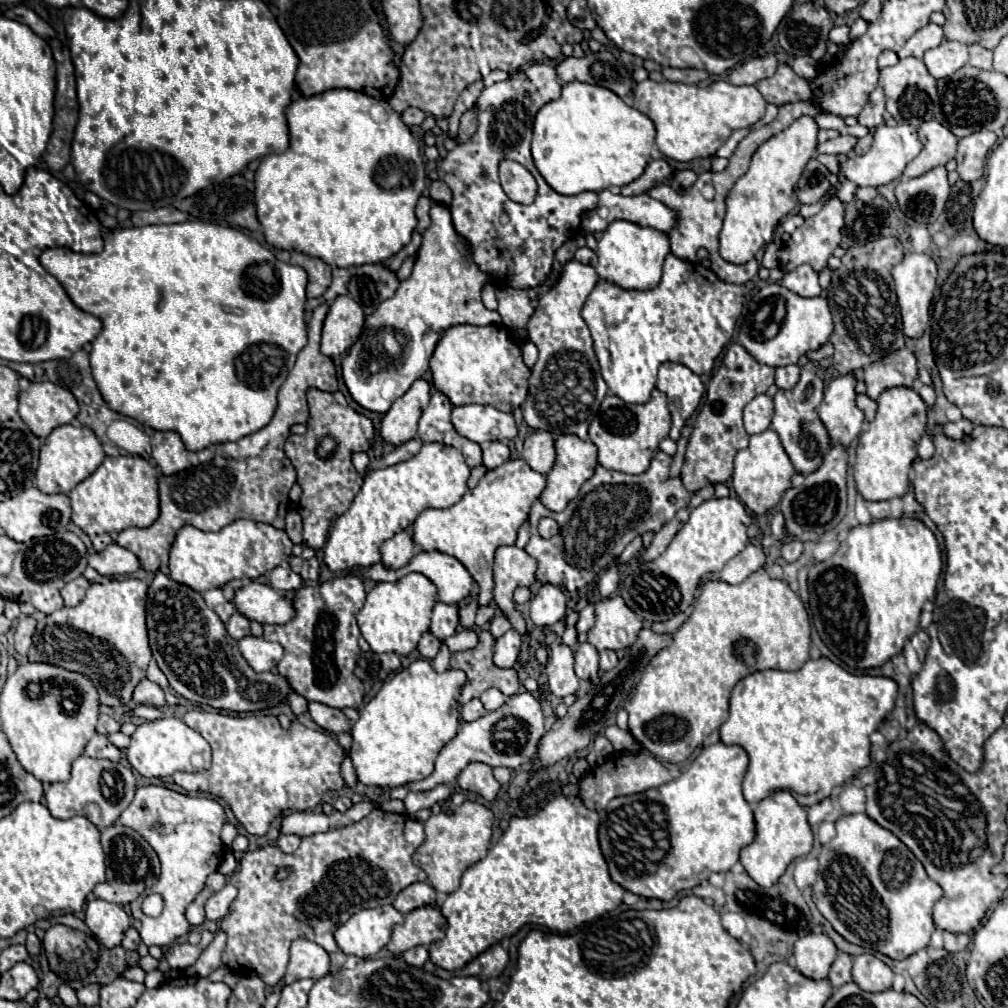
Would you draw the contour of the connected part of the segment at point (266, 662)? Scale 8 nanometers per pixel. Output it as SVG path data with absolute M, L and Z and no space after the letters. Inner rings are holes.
M256 636L242 638L238 642L238 648L254 672L268 672L268 670L276 668L276 664L284 656L284 648L280 644L268 642L264 638L256 638Z

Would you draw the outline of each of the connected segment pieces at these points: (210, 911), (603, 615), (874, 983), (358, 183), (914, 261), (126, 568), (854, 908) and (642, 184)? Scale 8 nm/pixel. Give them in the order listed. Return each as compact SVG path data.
M226 884L220 892L212 894L208 898L208 902L206 902L206 918L208 920L214 920L214 922L222 920L228 914L230 904L234 902L236 894L238 894L238 890L232 884Z
M610 596L596 602L596 624L588 632L588 642L596 650L622 650L630 648L638 632L642 630L642 620L624 604L620 596Z
M860 954L854 958L852 966L852 980L864 990L864 992L884 992L892 988L894 972L876 956L872 954Z
M346 88L326 90L324 94L316 94L310 98L300 98L296 102L292 102L286 108L286 120L288 120L288 128L290 128L290 148L282 154L268 154L260 160L260 166L256 170L256 212L258 212L258 220L264 226L264 234L268 244L272 244L274 248L280 250L298 250L304 252L308 256L320 258L330 266L340 266L340 268L348 268L348 266L362 266L362 264L380 264L384 260L388 260L390 256L394 256L396 252L400 252L412 238L412 232L418 224L414 208L416 202L426 186L426 170L424 170L424 160L420 154L420 146L412 132L408 130L408 126L402 122L400 114L394 112L390 108L390 104L386 100L375 99L368 94L356 92Z
M906 254L900 264L892 268L892 278L896 284L896 294L898 294L898 304L902 312L902 324L904 324L904 334L908 338L920 338L930 325L930 304L936 288L936 264L928 254Z
M110 544L106 546L102 552L94 552L88 556L88 564L102 576L118 576L118 574L132 574L140 568L138 558L118 546L118 544Z
M866 814L842 816L836 820L836 838L822 846L818 862L818 880L812 886L814 904L844 940L862 948L878 950L894 960L904 960L928 946L936 928L932 922L932 906L942 898L942 890L926 876L920 860L916 860L916 856L892 832L872 822Z
M652 160L652 162L648 162L644 174L642 174L640 178L636 178L634 182L626 184L626 186L620 190L620 194L622 194L622 196L644 194L644 192L648 192L652 186L664 182L670 174L672 174L672 168L670 168L670 164L668 164L666 160Z

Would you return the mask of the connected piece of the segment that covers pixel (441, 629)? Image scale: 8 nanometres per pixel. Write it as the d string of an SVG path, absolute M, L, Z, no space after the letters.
M436 602L434 606L434 614L432 614L432 624L430 624L430 632L444 642L448 636L452 636L458 628L458 608L456 606L448 606L444 602Z

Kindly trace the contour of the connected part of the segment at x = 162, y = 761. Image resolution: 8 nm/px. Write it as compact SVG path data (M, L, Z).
M160 718L154 722L144 722L130 736L130 746L126 748L130 766L146 778L164 778L172 776L178 770L198 772L210 766L210 744L180 718Z

